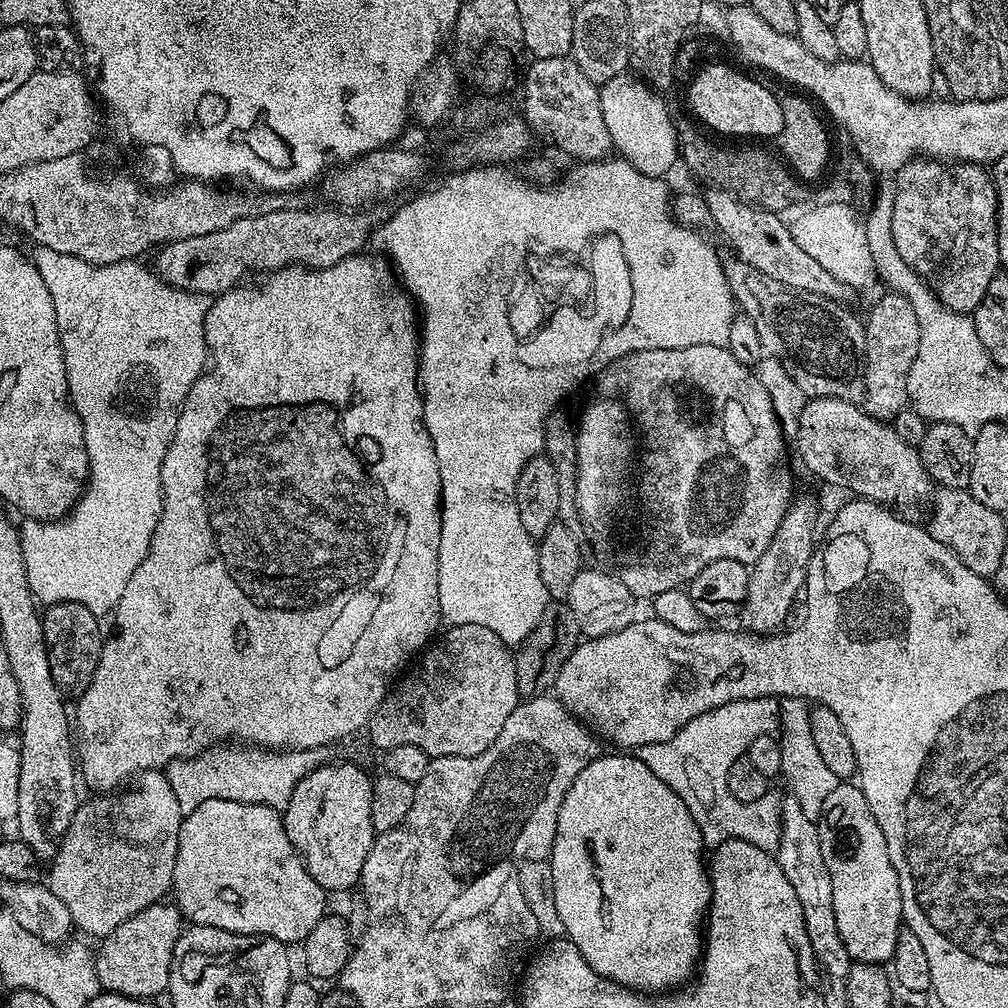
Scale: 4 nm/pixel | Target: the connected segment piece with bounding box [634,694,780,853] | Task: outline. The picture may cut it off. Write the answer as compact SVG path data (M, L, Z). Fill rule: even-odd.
M758 694L754 698L731 700L726 702L726 706L708 708L706 714L698 714L693 716L690 722L686 722L682 730L674 734L674 738L653 740L652 743L635 749L634 754L639 760L646 762L646 766L650 766L650 770L654 770L654 774L658 774L658 778L662 778L662 782L666 782L666 786L670 786L670 790L674 790L674 794L682 798L682 802L686 802L686 810L694 814L694 822L698 822L698 830L709 849L714 850L727 840L741 840L758 846L758 850L775 853L777 846L780 845L779 803L743 804L738 802L738 798L730 794L728 771L730 766L734 766L736 760L747 753L750 742L754 742L754 738L770 736L779 733L779 730L780 700L772 694Z

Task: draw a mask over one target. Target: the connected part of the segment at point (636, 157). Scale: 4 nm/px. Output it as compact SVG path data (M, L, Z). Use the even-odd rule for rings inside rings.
M630 72L615 75L599 89L602 118L610 131L615 151L640 173L648 177L665 177L665 173L680 158L679 133L674 130L673 115L668 112L665 102L659 97L661 95Z

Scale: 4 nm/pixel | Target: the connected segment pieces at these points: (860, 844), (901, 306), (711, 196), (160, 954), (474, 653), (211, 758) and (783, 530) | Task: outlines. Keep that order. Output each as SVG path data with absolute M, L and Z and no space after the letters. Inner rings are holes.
M852 782L837 783L830 798L822 802L818 827L822 858L826 858L826 870L830 870L830 882L834 886L834 918L838 918L838 934L842 934L842 942L853 962L887 965L902 927L902 894L886 846L884 828L878 826L868 798Z
M885 291L884 296L880 296L872 304L868 316L864 320L864 367L862 369L862 379L864 382L864 395L862 397L862 407L875 420L890 422L900 412L909 407L908 399L908 379L910 378L910 366L914 358L918 358L918 317L914 315L914 306L906 302L897 292Z
M709 187L707 191L703 193L703 197L710 210L712 224L732 243L732 248L736 251L733 253L739 259L754 266L754 270L766 274L766 278L774 278L774 282L782 282L782 286L795 292L818 294L827 300L836 300L839 304L851 301L853 288L838 282L838 278L834 278L834 274L830 274L830 270L826 270L822 262L818 262L811 254L806 254L806 250L802 250L802 246L798 246L798 242L792 237L791 227L787 223L784 225L777 213L750 206L719 188Z
M172 902L151 904L146 906L146 910L126 918L126 922L122 922L122 926L118 926L108 936L99 941L100 949L95 949L97 976L101 989L130 998L138 998L139 1000L150 1000L159 997L159 992L160 995L167 993L174 946L178 942L181 931L182 917L180 909Z
M454 624L447 631L444 637L441 635L419 657L420 665L413 670L412 676L405 675L372 715L366 735L372 739L374 747L387 750L394 746L418 746L418 750L422 750L430 758L482 754L482 750L490 747L494 738L498 738L502 726L506 726L506 718L510 718L516 705L521 703L513 649L504 644L502 638L494 634L494 630L473 624Z
M213 746L196 756L186 760L171 760L166 769L170 782L170 790L178 798L178 806L186 814L194 810L194 806L202 806L202 802L210 802L210 798L226 798L230 802L243 804L261 804L277 810L283 810L290 802L290 794L294 794L294 786L308 772L314 771L325 763L326 756L318 748L301 748L299 750L261 750L256 746L244 746L241 752L235 752L232 746Z
M808 496L789 503L782 522L778 522L778 530L774 530L770 546L766 546L762 558L751 565L748 573L746 598L738 613L738 621L745 633L766 637L779 633L785 627L783 624L792 612L792 603L795 600L797 603L804 579L808 577L808 568L812 565L812 539L816 536L816 519L819 516L819 506Z

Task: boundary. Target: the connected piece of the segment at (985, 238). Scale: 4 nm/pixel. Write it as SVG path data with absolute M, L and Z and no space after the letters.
M917 158L895 173L894 246L905 260L932 288L947 308L971 314L986 298L986 289L1001 271L996 233L996 187L987 167L963 162L945 162Z

